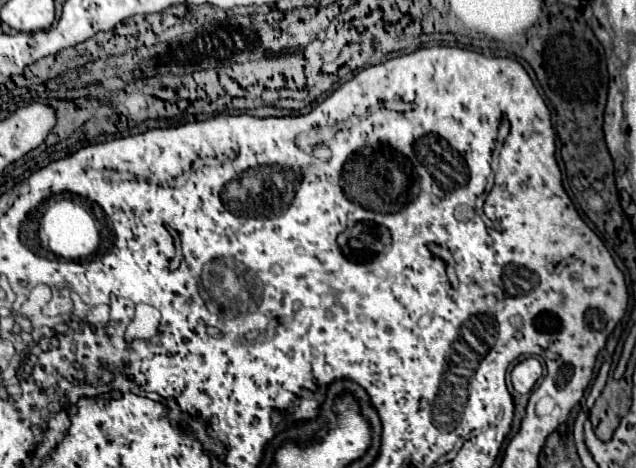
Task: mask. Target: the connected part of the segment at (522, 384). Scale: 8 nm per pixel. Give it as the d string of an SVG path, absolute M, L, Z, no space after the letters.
M534 357L520 361L520 363L512 369L512 373L510 373L510 381L512 381L514 389L516 389L518 393L522 393L522 395L524 395L524 393L530 393L540 377L542 377L542 365L540 365L540 361L534 359Z

